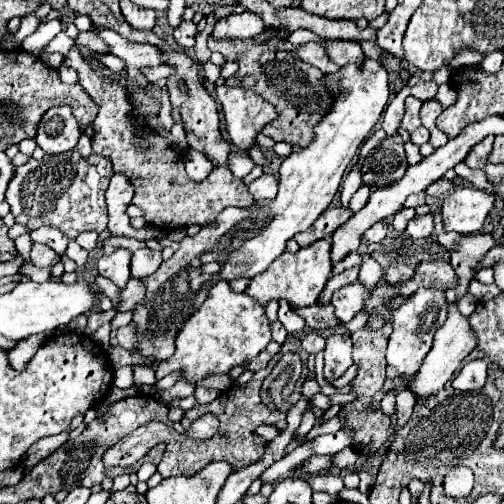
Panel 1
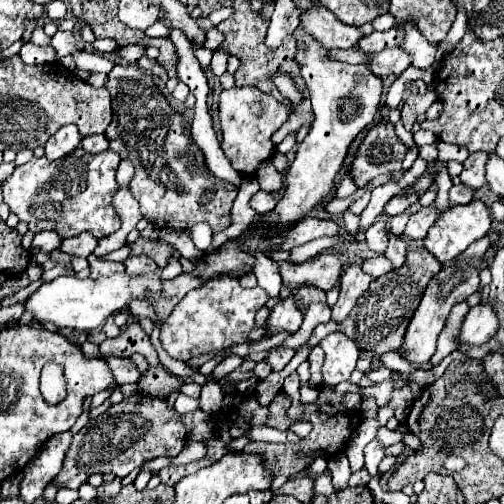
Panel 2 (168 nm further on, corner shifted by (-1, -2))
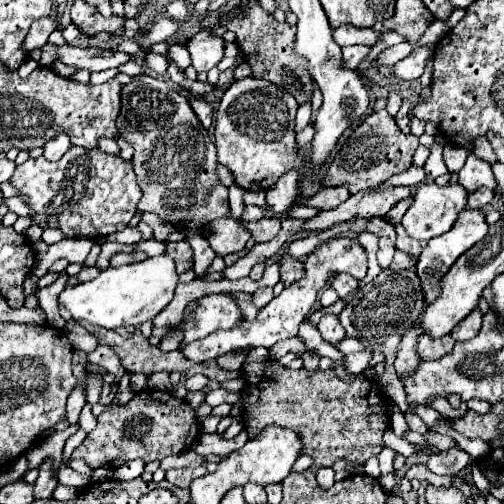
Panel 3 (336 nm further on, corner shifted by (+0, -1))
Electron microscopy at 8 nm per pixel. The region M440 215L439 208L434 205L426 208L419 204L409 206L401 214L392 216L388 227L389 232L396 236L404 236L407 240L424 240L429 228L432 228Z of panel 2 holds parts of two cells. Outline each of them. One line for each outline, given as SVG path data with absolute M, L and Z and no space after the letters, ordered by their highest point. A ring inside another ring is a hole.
M419 204L409 206L407 210L404 210L404 212L401 212L401 214L392 216L388 227L389 232L402 237L404 235L404 228L407 225L407 221L409 220L409 217L411 214L413 214L415 211L418 211L420 209Z
M434 205L427 206L426 208L420 207L409 217L407 225L404 228L404 238L407 240L417 241L424 240L429 228L432 228L440 215L439 208Z

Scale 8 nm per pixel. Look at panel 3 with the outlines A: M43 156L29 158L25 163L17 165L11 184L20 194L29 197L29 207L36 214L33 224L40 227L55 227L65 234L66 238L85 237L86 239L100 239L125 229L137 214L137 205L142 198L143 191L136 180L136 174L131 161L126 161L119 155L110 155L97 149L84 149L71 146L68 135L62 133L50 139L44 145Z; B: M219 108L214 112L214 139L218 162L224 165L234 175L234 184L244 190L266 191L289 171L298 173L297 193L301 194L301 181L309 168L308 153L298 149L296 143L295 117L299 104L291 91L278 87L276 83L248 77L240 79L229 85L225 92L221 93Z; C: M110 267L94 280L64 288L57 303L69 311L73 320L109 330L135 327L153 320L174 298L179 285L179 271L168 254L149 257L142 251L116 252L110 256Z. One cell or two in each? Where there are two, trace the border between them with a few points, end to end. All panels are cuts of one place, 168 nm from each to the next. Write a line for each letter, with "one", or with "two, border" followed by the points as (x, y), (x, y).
A: two, border (71, 146), (57, 160), (48, 160), (42, 156)
B: one
C: two, border (148, 257), (143, 260), (110, 267)

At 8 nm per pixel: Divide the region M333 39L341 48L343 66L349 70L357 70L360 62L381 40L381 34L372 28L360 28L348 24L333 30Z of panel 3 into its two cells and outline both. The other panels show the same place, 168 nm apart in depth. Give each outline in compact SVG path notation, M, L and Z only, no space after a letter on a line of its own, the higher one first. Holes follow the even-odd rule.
M348 24L341 25L333 30L333 39L340 48L351 45L375 47L381 40L381 34L372 28L360 28Z
M351 45L341 48L343 54L343 66L349 70L357 70L360 62L370 53L370 47L362 45Z

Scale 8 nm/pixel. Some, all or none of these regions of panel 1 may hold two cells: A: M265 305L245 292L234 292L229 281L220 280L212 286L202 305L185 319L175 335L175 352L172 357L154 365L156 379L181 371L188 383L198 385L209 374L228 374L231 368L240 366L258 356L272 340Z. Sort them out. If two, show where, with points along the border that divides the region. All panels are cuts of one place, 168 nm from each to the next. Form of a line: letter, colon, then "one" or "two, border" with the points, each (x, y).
A: one

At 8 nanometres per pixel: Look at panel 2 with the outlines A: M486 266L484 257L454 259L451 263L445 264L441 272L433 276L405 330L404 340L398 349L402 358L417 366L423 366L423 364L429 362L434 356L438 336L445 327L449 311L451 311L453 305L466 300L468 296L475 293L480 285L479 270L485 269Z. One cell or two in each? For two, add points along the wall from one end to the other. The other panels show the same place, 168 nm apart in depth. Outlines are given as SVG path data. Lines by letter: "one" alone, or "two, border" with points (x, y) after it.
A: one

